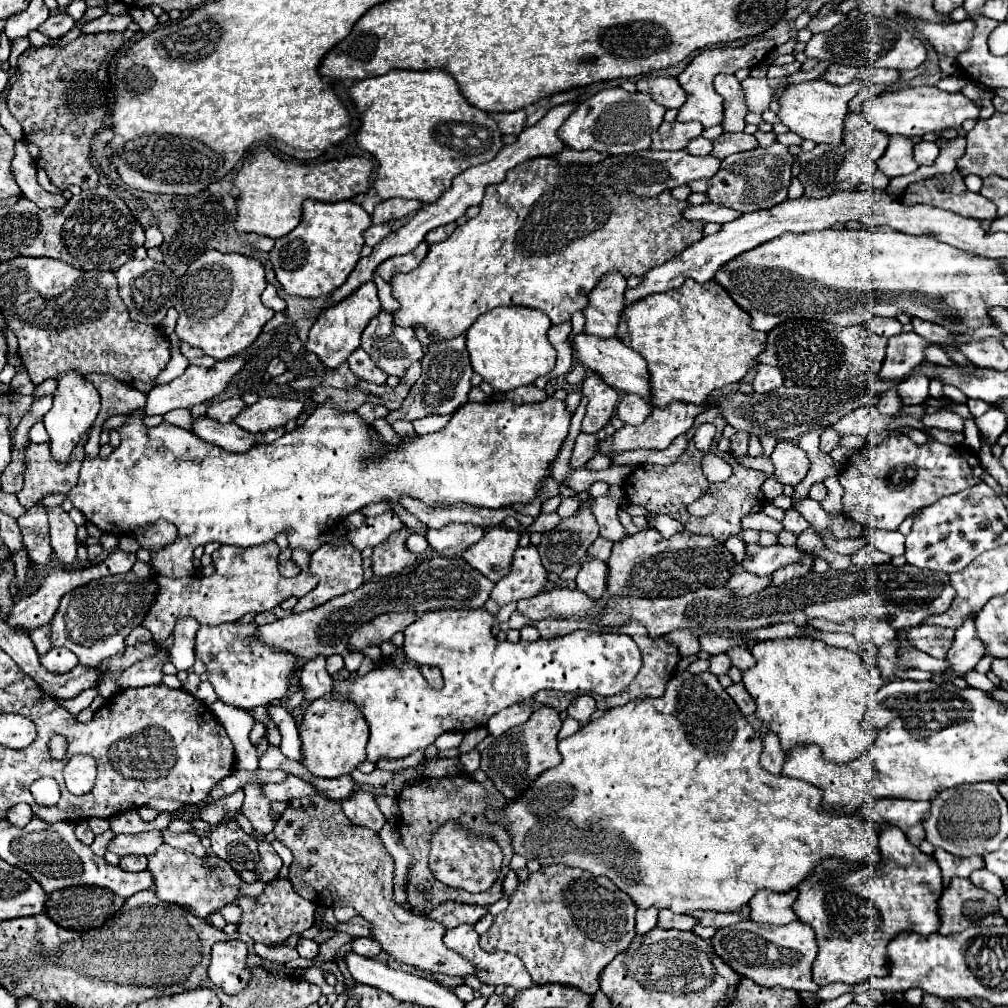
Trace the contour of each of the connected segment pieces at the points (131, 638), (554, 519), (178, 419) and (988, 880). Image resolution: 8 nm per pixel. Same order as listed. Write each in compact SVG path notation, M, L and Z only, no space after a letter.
M137 626L137 628L131 630L131 634L125 638L125 646L133 646L133 644L137 644L137 642L147 642L147 640L151 640L151 632L149 632L147 628L143 628L143 626Z
M551 512L551 514L539 514L539 518L535 518L535 522L527 528L529 534L533 532L547 532L547 530L553 530L557 524L559 524L559 514L557 512Z
M181 408L163 415L164 421L192 432L192 416L189 409Z
M983 868L983 870L975 870L969 878L971 878L971 882L975 882L975 886L979 886L979 888L991 892L991 894L995 894L997 898L1001 898L1003 892L1005 892L1003 882L1001 882L995 874L991 874L987 868Z

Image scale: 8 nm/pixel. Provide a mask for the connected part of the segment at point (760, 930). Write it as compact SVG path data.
M753 920L739 922L717 930L713 936L715 952L743 978L751 978L759 986L783 986L797 992L815 992L819 986L811 980L811 966L817 956L815 932L803 922L791 922L785 926L757 924Z

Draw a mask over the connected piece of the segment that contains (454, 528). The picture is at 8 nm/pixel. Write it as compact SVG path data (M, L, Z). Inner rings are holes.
M451 522L439 530L429 528L425 538L431 548L441 556L461 556L469 546L479 542L483 536L483 528L473 526L471 522L459 524Z

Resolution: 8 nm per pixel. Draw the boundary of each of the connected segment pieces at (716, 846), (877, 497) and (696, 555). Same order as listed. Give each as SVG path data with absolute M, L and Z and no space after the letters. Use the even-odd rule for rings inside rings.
M685 670L675 674L669 680L665 694L661 698L633 700L633 702L627 702L625 706L607 710L601 718L581 726L579 732L561 740L559 752L563 756L563 762L557 768L543 772L521 798L517 798L515 802L509 802L503 810L489 808L487 818L491 822L507 826L507 830L513 834L515 854L521 854L527 860L539 860L539 864L577 866L595 876L607 876L617 888L627 892L629 898L635 902L635 906L641 910L655 906L657 910L669 908L675 914L691 914L693 910L739 912L745 904L749 904L749 900L759 890L787 892L797 888L803 882L803 878L807 878L807 874L811 874L815 866L823 862L823 858L835 856L853 866L861 866L861 864L877 866L881 860L879 830L873 822L861 820L859 814L833 814L829 810L823 810L823 806L819 810L819 804L823 798L819 788L797 778L775 778L759 766L761 738L755 734L753 726L743 718L741 710L725 692L725 688L719 684L717 676L711 672L691 674Z
M891 436L879 446L863 446L843 466L843 472L839 474L839 482L845 490L843 514L853 522L873 524L867 528L897 530L915 510L931 506L947 494L979 484L981 474L983 466L979 458L965 446L959 446L957 450L955 446L941 442L915 444L909 436Z
M645 530L613 544L607 568L607 594L611 596L673 598L687 590L699 590L699 586L725 586L733 574L733 556L723 544L707 536L681 532L665 540L657 530Z

